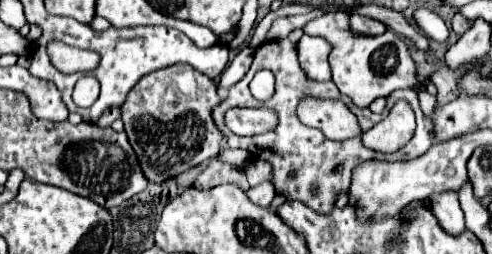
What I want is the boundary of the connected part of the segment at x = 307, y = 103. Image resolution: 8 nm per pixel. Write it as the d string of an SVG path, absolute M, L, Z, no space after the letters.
M304 99L298 115L306 125L322 129L328 139L350 139L361 133L356 116L343 101Z

